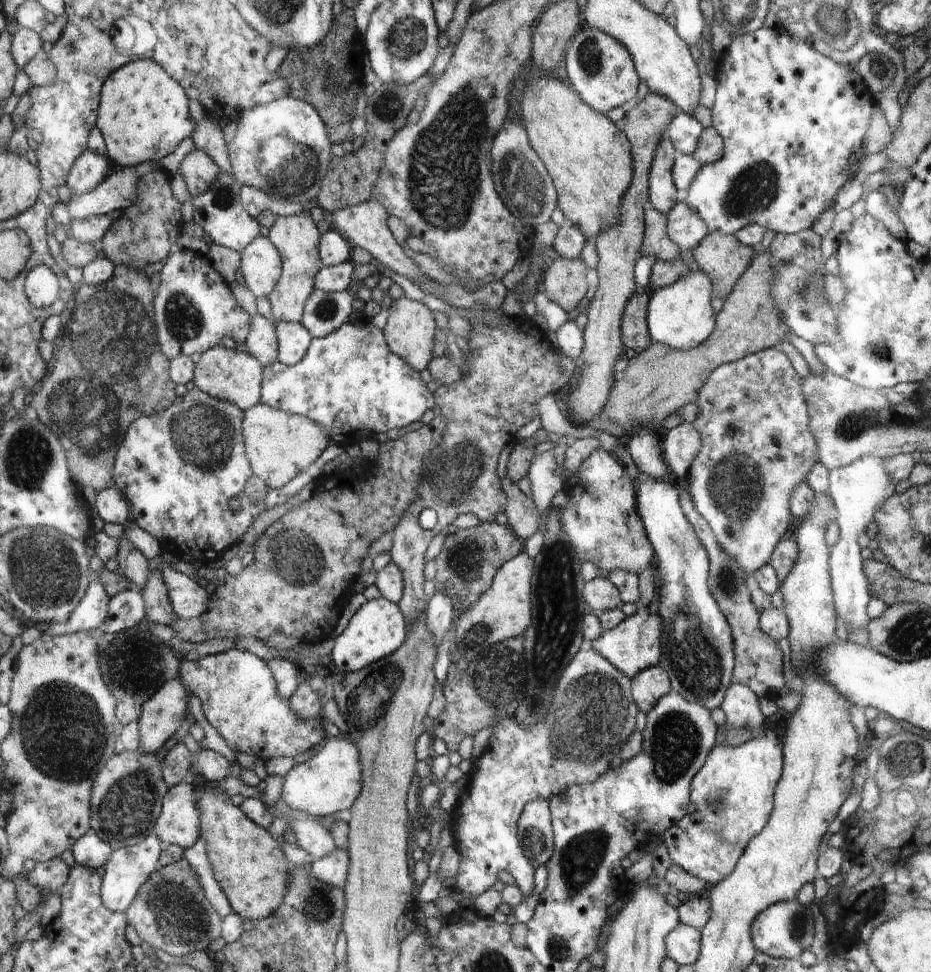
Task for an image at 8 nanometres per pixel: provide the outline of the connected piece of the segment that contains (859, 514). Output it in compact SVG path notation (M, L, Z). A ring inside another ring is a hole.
M872 453L849 465L829 470L829 496L835 505L834 520L839 526L839 537L829 552L830 582L835 612L847 625L847 632L868 624L866 605L870 600L868 585L863 573L863 559L860 555L858 538L875 520L878 509L892 496L896 486L887 464L892 457Z

